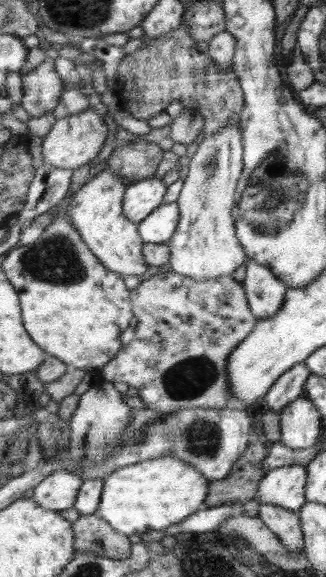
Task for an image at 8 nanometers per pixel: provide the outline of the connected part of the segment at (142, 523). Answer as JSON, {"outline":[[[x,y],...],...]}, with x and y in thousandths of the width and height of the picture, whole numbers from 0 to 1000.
{"outline":[[[537,790],[475,795],[365,811],[319,828],[319,846],[294,893],[337,906],[344,915],[396,931],[460,920],[500,920],[552,908],[620,882],[626,865],[644,856],[644,832],[574,799]]]}

